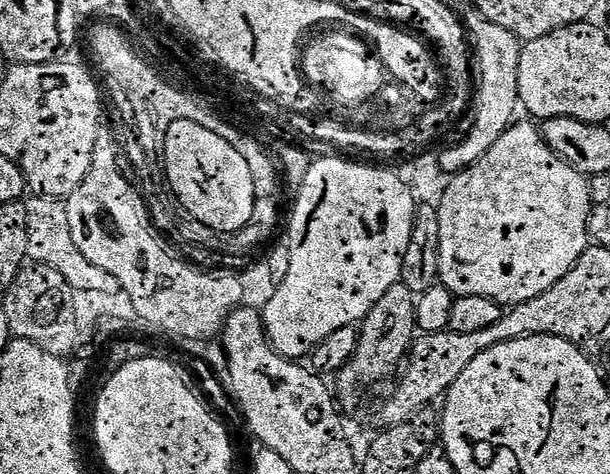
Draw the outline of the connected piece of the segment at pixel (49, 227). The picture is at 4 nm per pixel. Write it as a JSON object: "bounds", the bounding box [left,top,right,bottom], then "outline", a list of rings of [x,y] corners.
{"bounds":[24,195,121,293],"outline":[[[30,195],[24,201],[27,214],[27,250],[28,259],[38,264],[51,266],[51,270],[59,270],[63,278],[75,290],[92,290],[106,293],[116,293],[121,290],[118,279],[107,274],[102,267],[87,262],[83,254],[75,246],[72,234],[74,225],[66,209],[66,205],[60,199]]]}

